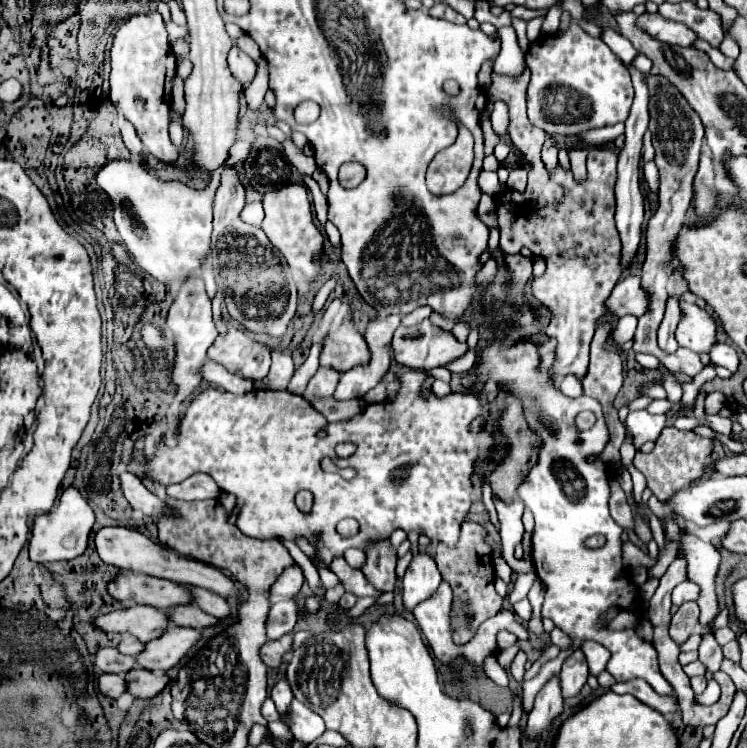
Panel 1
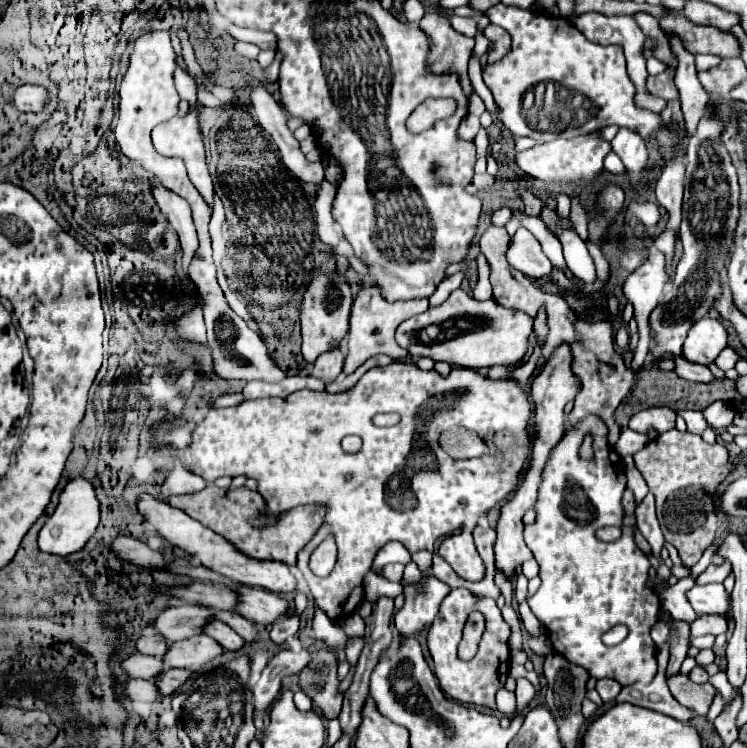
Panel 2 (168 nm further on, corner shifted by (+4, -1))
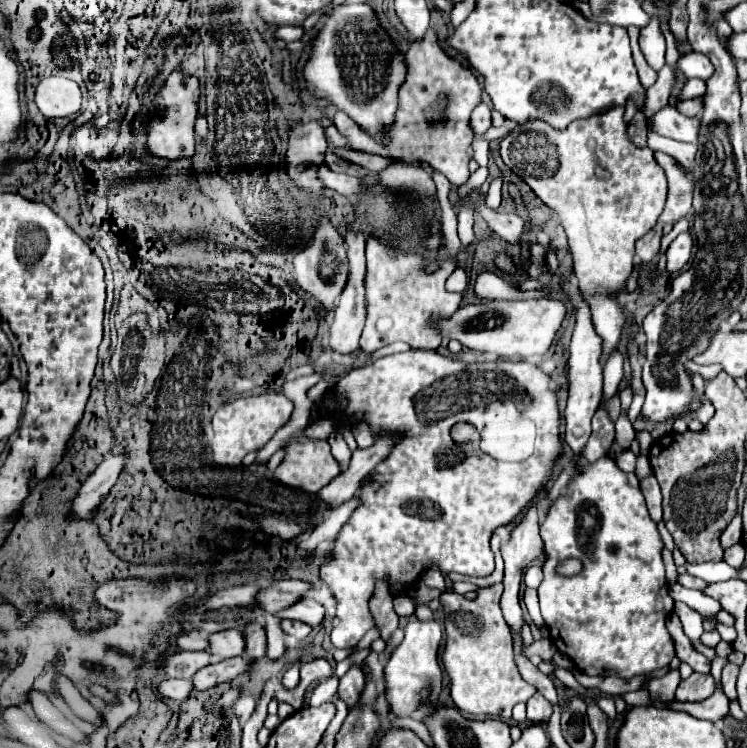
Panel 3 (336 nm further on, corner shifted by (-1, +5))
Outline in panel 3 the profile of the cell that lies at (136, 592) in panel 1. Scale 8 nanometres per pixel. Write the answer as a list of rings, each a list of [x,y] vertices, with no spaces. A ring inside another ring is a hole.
[[[275,581],[261,587],[261,593],[257,593],[257,601],[261,609],[267,613],[277,613],[279,609],[285,609],[297,601],[297,597],[305,595],[309,591],[309,583],[303,581]]]

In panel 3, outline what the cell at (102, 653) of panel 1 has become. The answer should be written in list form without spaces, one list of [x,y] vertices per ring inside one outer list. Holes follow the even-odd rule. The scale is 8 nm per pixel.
[[[177,651],[163,661],[163,671],[167,677],[191,679],[195,671],[213,663],[215,657],[205,651]]]

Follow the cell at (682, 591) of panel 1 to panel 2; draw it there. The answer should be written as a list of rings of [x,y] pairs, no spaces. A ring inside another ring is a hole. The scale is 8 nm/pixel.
[[[722,583],[712,585],[694,585],[688,591],[688,601],[692,603],[698,615],[720,615],[730,617],[730,595]]]

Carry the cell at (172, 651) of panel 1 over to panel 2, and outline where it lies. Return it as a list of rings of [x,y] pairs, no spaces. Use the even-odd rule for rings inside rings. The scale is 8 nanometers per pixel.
[[[196,635],[192,639],[180,641],[180,643],[172,643],[168,653],[164,655],[164,663],[168,663],[168,667],[200,667],[216,657],[220,657],[224,653],[224,647],[214,641],[208,635]]]

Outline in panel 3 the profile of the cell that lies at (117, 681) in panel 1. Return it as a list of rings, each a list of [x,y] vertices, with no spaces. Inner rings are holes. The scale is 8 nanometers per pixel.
[[[165,679],[161,683],[157,683],[157,693],[161,697],[169,697],[175,701],[185,701],[187,695],[191,693],[191,683],[183,681],[183,679]]]

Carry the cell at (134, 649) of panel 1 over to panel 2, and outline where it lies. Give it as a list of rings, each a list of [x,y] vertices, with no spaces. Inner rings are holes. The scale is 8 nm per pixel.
[[[154,631],[150,635],[146,633],[144,637],[140,637],[136,647],[138,647],[140,653],[146,653],[146,655],[156,655],[156,657],[166,655],[166,639],[160,633],[154,633]]]

